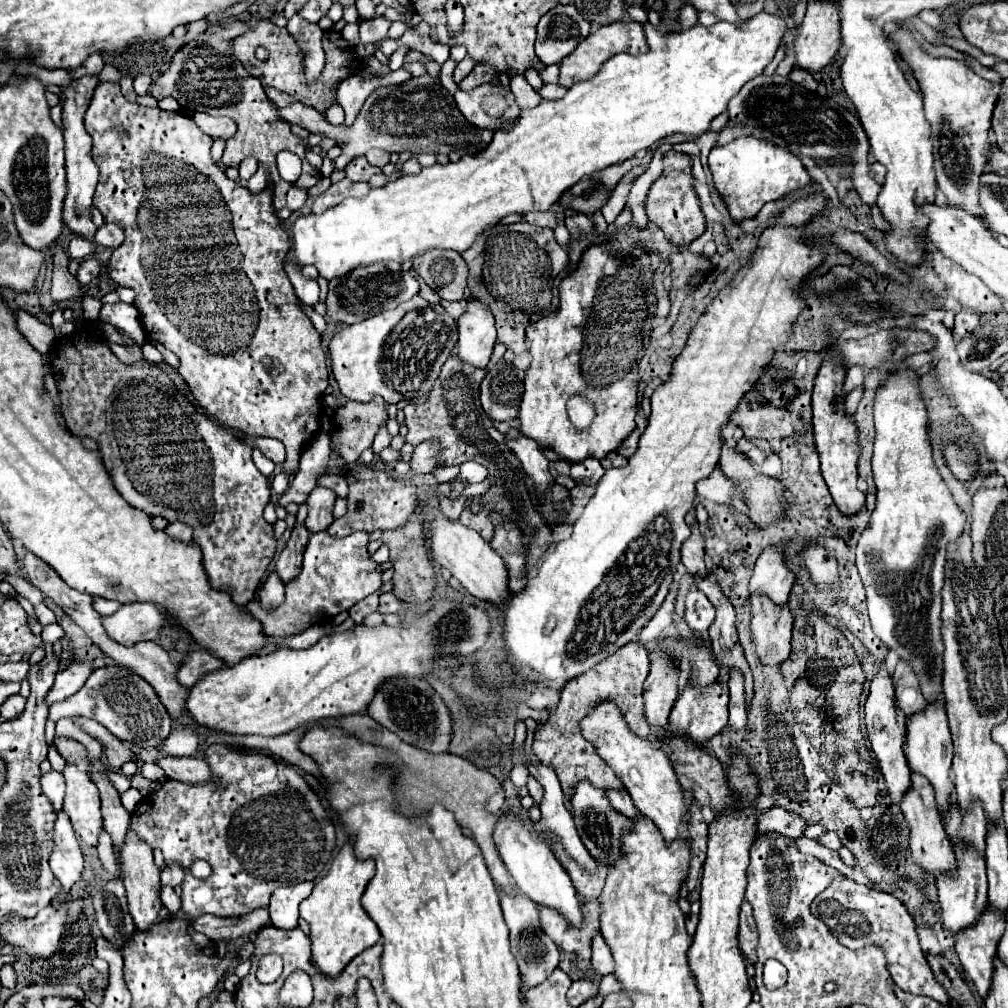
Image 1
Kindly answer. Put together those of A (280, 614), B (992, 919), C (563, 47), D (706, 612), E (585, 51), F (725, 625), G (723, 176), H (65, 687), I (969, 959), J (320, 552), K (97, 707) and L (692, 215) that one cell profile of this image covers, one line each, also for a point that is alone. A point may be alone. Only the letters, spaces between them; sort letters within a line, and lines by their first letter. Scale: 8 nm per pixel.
A J
B I
C
D
E
F
G
H
K
L

